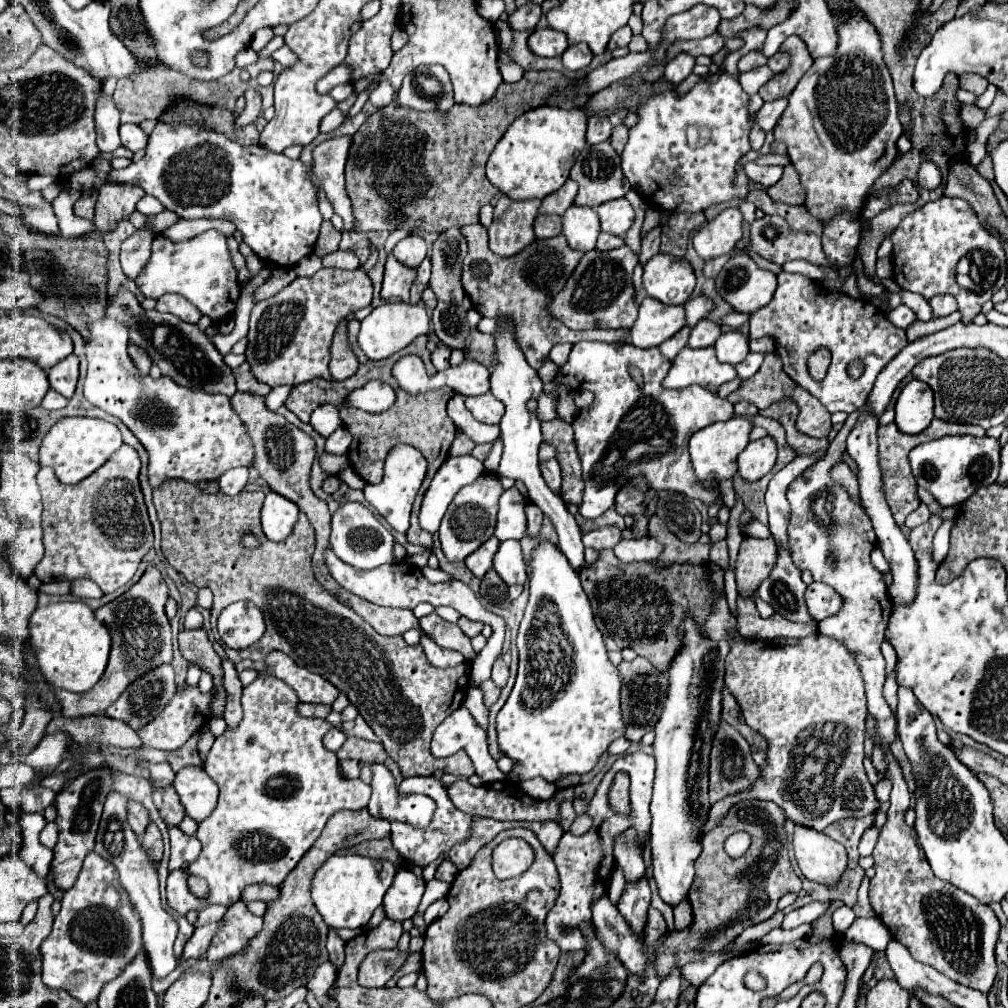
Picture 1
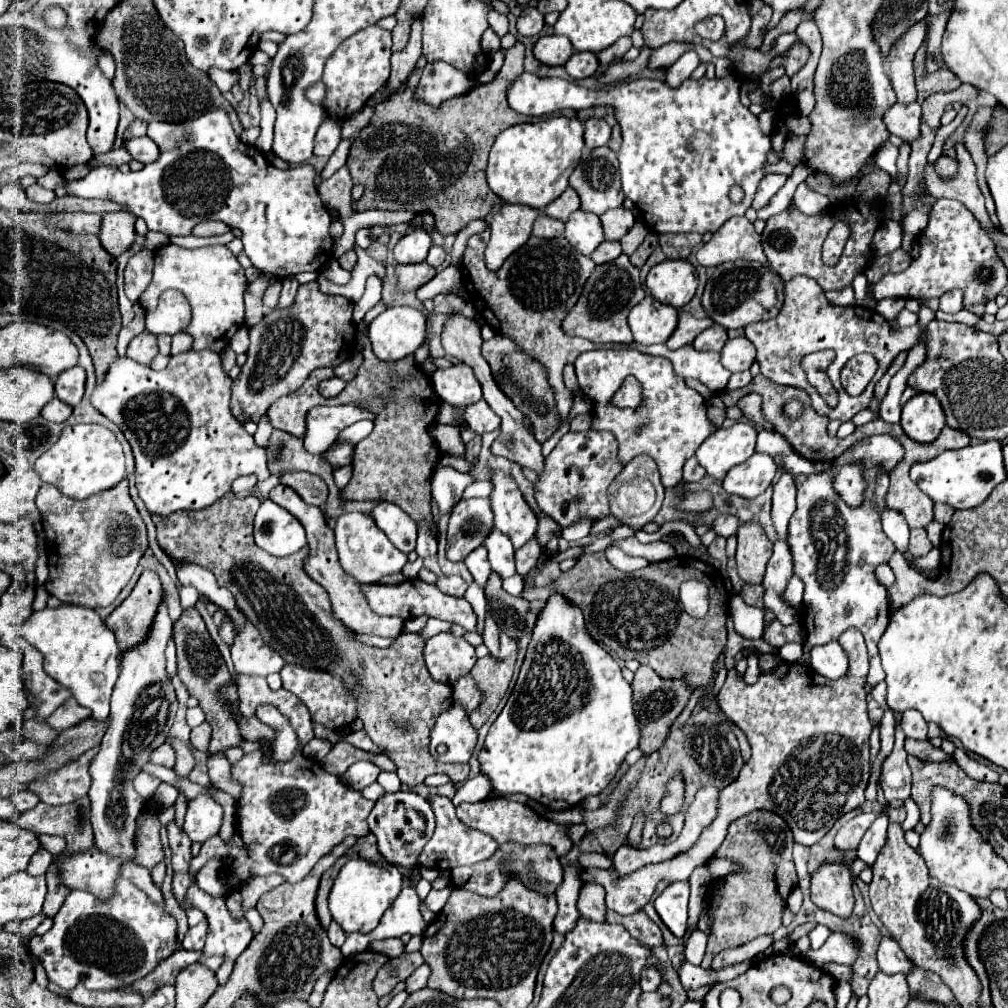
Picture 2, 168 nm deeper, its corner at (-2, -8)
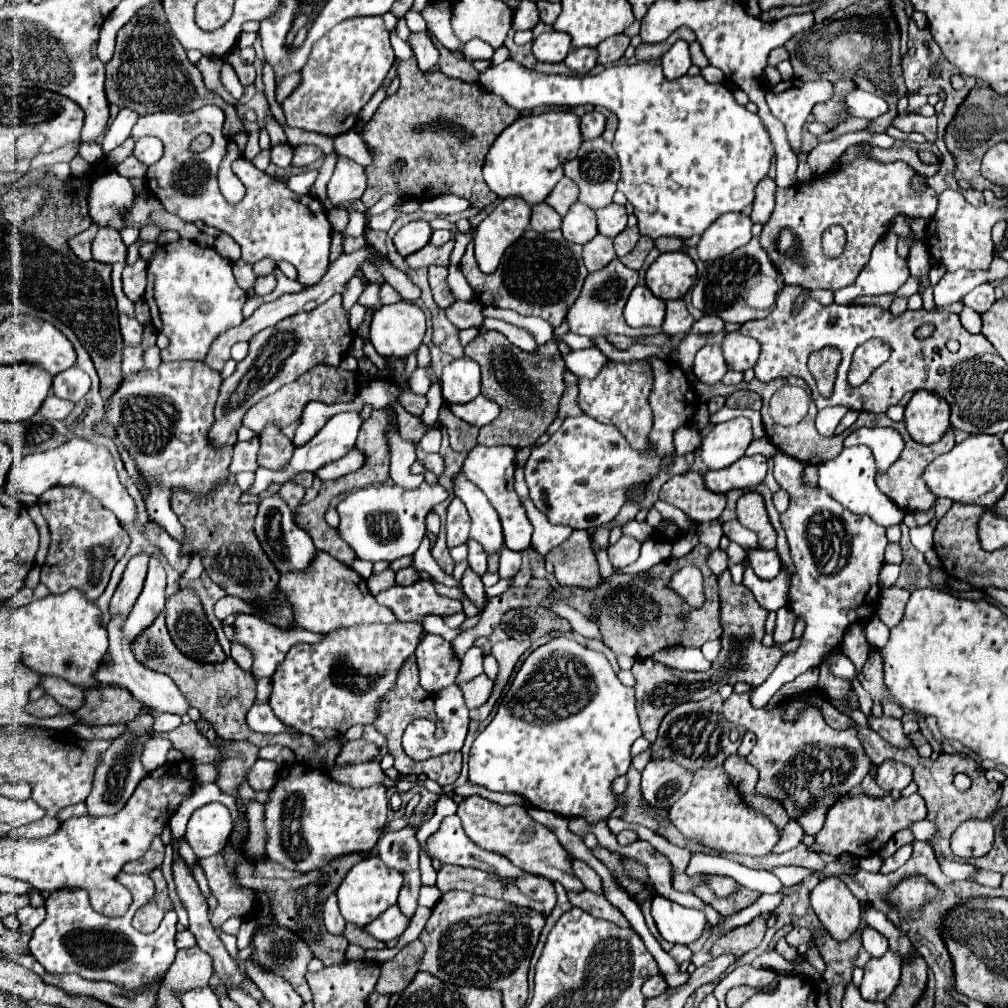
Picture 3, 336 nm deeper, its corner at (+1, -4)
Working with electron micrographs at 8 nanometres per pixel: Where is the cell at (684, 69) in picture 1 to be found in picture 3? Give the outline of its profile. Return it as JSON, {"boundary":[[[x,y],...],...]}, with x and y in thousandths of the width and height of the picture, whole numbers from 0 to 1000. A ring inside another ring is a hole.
{"boundary":[[[673,40],[673,42],[657,56],[657,67],[659,67],[659,75],[661,75],[663,79],[671,79],[671,77],[679,75],[685,65],[687,65],[687,62],[685,62],[685,52],[683,52],[683,44],[681,44],[679,40]]]}

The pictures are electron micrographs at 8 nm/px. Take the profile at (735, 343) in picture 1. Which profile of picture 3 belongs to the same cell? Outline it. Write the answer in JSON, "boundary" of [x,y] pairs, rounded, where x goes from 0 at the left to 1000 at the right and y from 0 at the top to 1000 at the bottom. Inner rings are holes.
{"boundary":[[[724,329],[716,339],[716,349],[722,365],[740,369],[742,365],[748,365],[748,361],[752,359],[754,341],[744,333],[738,333],[734,329]]]}

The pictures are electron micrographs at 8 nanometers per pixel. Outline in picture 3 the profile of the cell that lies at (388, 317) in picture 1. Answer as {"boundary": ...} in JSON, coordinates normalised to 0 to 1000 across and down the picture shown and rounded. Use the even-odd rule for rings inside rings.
{"boundary":[[[403,298],[379,304],[367,321],[367,337],[383,355],[403,355],[413,349],[423,329],[421,310]]]}

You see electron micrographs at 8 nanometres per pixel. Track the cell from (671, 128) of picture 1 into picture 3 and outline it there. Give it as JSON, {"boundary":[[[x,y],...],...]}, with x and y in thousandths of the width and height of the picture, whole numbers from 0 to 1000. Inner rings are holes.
{"boundary":[[[500,60],[492,67],[484,67],[480,73],[476,73],[476,83],[486,83],[488,91],[498,95],[500,101],[512,109],[528,109],[532,105],[548,103],[589,103],[609,111],[613,115],[613,129],[607,145],[617,165],[613,188],[629,204],[635,234],[643,234],[647,238],[655,234],[669,234],[677,238],[694,234],[716,212],[734,210],[738,204],[746,202],[748,187],[762,173],[766,163],[768,145],[752,113],[746,113],[734,105],[722,87],[716,83],[702,83],[696,75],[681,73],[673,79],[661,79],[655,63],[613,63],[597,69],[591,75],[571,77],[536,73],[520,67],[510,60]]]}

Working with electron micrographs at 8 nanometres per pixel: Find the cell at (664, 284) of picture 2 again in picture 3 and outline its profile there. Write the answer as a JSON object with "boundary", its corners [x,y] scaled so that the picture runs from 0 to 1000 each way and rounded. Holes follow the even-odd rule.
{"boundary":[[[673,248],[655,252],[641,270],[641,282],[657,298],[677,296],[690,278],[688,258]]]}

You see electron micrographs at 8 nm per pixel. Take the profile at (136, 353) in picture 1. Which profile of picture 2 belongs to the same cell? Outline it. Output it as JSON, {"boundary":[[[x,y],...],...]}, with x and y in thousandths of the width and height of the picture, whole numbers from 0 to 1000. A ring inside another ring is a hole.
{"boundary":[[[140,329],[138,333],[134,333],[126,343],[126,353],[138,361],[148,363],[156,353],[156,333],[150,333],[148,329]]]}

